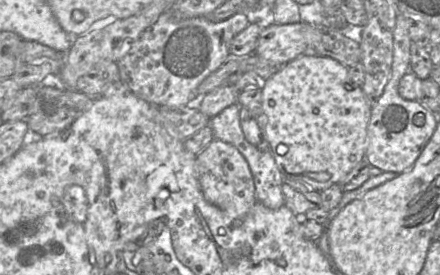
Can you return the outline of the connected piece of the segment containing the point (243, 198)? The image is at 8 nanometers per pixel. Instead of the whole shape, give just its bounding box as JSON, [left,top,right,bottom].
[196,138,257,216]

